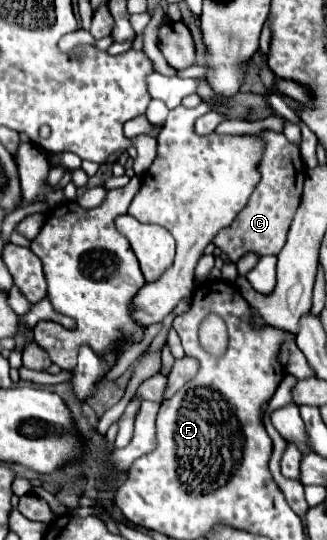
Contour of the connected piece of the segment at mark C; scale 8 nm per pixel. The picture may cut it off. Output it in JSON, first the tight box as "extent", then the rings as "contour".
{"extent":[215,130,305,262],"contour":[[[273,130],[259,132],[267,140],[267,148],[259,166],[261,182],[257,184],[255,192],[251,194],[247,206],[237,214],[231,226],[223,228],[215,236],[215,246],[219,246],[231,262],[237,262],[245,252],[257,252],[259,256],[281,252],[281,248],[287,242],[287,232],[291,226],[291,220],[299,208],[301,192],[303,192],[303,180],[305,180],[305,164],[299,156],[299,148],[293,146],[283,134]]]}

